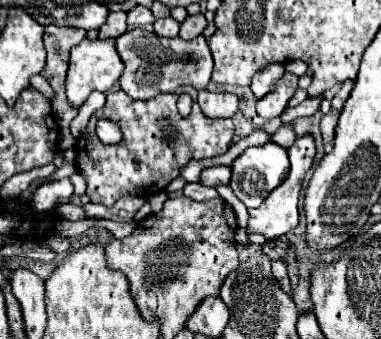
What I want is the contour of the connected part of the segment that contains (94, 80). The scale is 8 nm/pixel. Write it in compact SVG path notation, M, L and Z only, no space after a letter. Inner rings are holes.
M84 39L82 43L78 43L72 49L72 55L70 55L70 67L68 67L68 77L66 77L68 103L72 107L80 109L82 103L88 99L88 95L92 91L106 93L120 79L122 69L124 69L124 63L122 63L120 55L116 53L116 47L114 47L112 39L106 39L106 41L102 41L102 39L96 39L96 41Z

